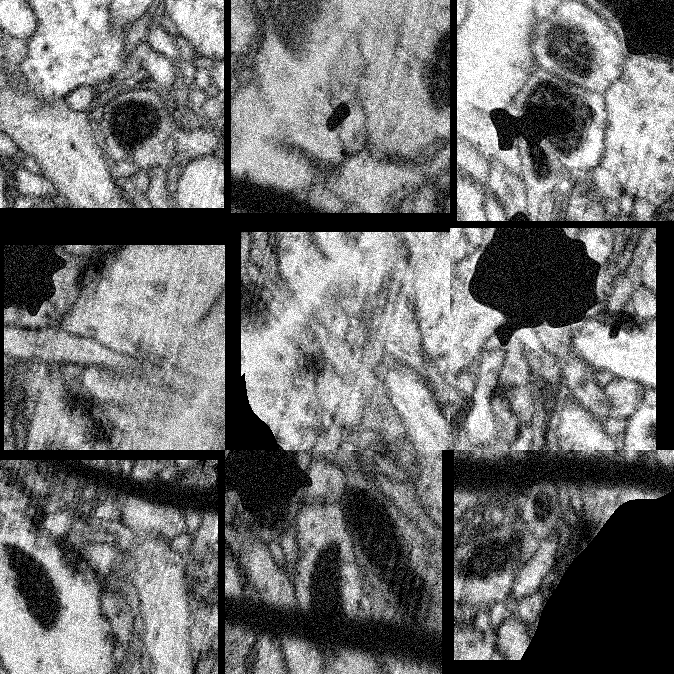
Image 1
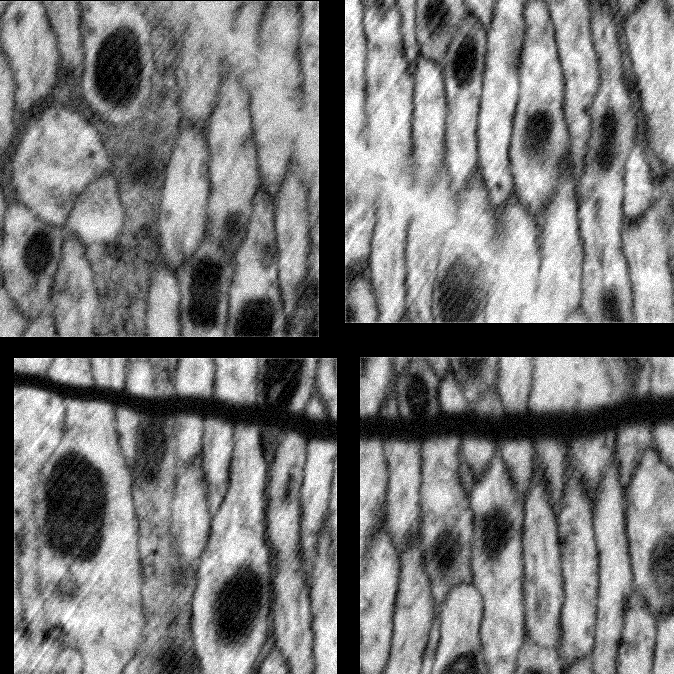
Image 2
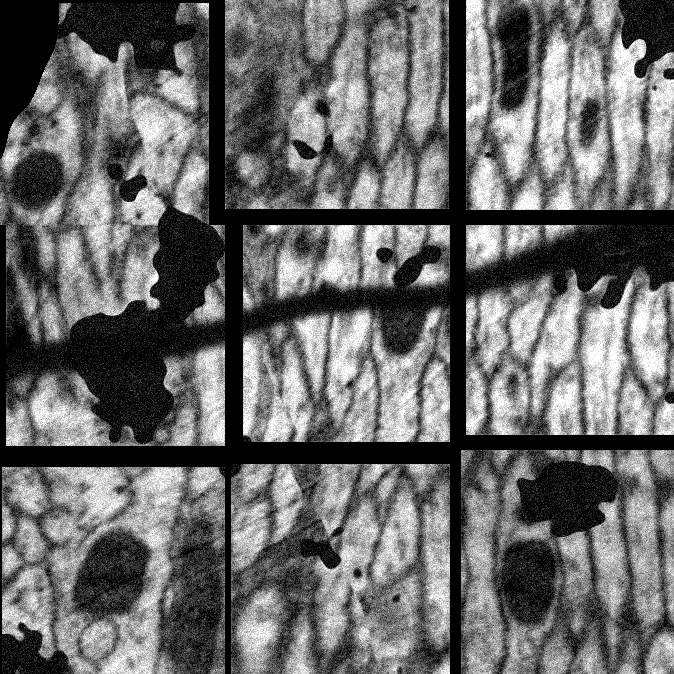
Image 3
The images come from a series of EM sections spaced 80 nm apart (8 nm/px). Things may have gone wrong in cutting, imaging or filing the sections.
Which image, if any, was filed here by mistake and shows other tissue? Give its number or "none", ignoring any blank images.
1

